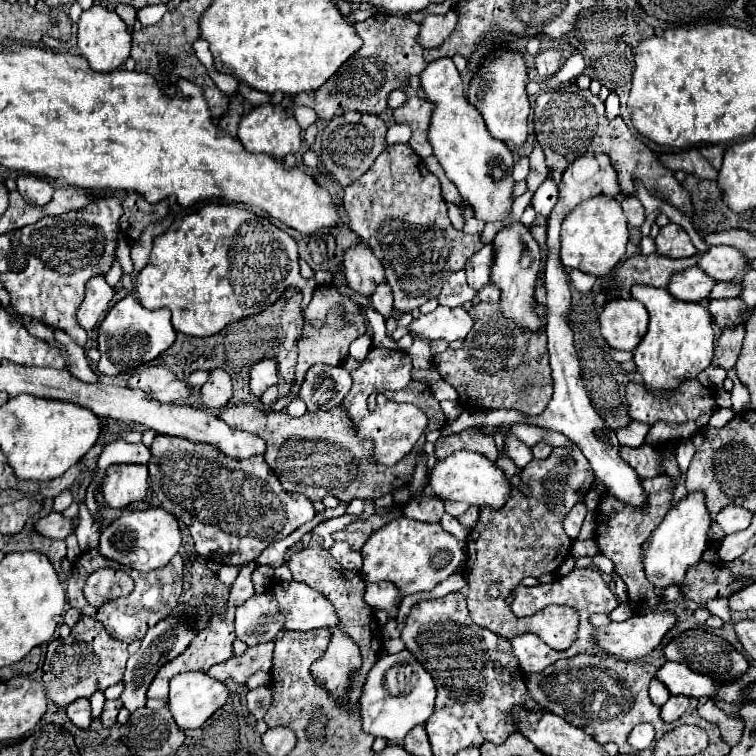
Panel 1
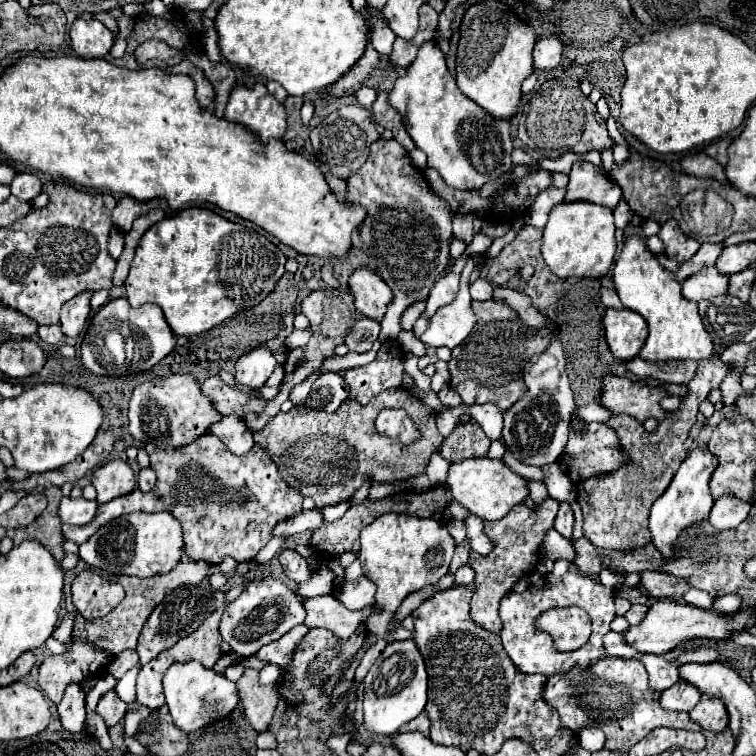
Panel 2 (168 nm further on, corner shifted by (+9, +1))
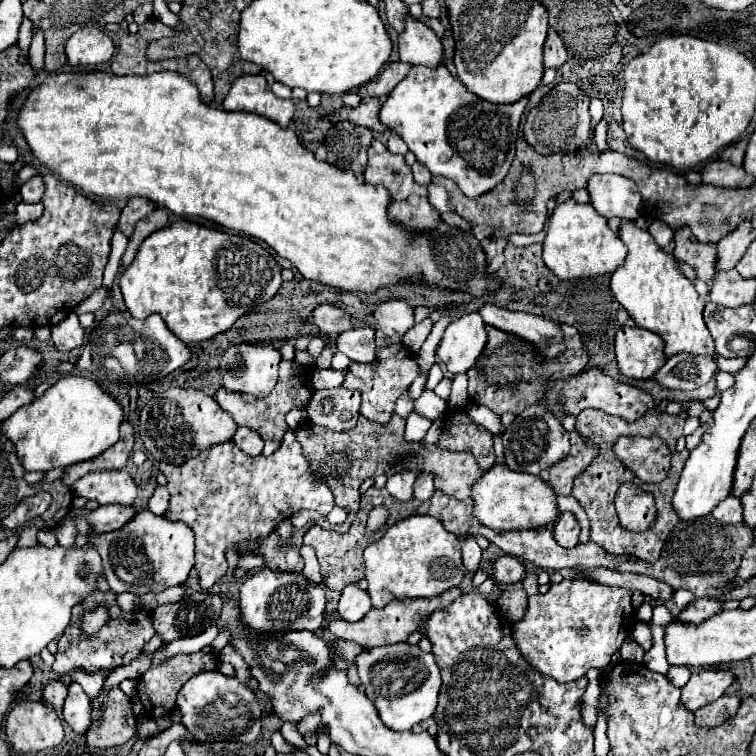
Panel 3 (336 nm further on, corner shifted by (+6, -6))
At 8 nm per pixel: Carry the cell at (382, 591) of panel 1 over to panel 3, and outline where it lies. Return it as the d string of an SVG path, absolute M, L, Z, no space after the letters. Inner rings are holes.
M347 585L341 591L339 603L337 603L339 617L347 619L347 621L359 621L359 619L363 619L371 611L371 607L373 605L371 605L369 593L363 591L363 589L359 589L357 585Z

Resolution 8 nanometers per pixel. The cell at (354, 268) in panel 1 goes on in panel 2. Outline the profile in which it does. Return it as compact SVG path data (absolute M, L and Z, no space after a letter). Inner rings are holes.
M360 268L350 276L350 292L356 310L376 322L382 322L388 304L394 300L390 286L370 268Z

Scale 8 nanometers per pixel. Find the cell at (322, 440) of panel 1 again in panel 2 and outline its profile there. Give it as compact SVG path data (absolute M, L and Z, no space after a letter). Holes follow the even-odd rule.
M404 388L384 390L370 404L362 406L356 400L348 400L338 412L326 414L316 412L306 406L296 406L290 412L280 412L264 430L254 434L258 446L268 448L282 478L300 494L314 498L318 510L324 506L334 506L344 498L352 496L362 482L372 476L374 482L394 482L408 480L426 472L430 456L440 452L442 436L436 430L436 414L432 408L424 406L412 392ZM384 408L404 408L416 428L420 428L420 440L410 446L398 440L380 436L374 428L374 420Z

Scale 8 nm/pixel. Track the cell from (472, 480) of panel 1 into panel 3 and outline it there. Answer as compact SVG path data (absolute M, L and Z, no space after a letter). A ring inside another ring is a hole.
M493 465L471 485L473 499L473 517L479 523L497 529L497 531L515 531L515 529L535 529L537 525L547 525L553 521L559 511L555 503L555 493L541 477L511 471L507 465Z

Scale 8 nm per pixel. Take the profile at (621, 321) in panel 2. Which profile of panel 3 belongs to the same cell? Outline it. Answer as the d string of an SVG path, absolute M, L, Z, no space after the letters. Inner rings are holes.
M621 327L615 335L619 371L631 379L651 379L665 363L663 339L641 327Z

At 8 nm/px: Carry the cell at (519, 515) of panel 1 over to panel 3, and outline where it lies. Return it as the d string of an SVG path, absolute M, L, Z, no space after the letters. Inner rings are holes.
M503 555L493 563L493 571L491 571L491 579L495 581L495 585L499 587L507 587L513 583L523 581L525 577L525 565L511 555Z

